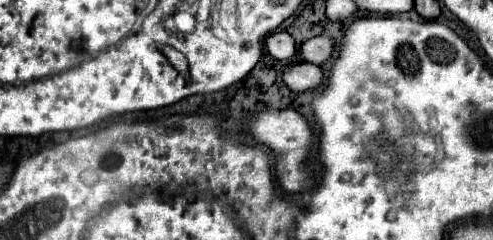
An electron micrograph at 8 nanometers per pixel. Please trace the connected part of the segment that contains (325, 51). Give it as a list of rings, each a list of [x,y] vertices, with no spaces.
[[[317,35],[301,45],[301,53],[303,53],[305,61],[309,61],[313,65],[323,65],[333,55],[333,49],[335,49],[335,43],[327,35]]]

